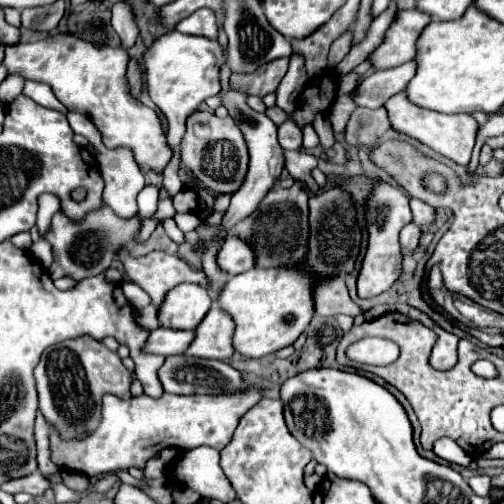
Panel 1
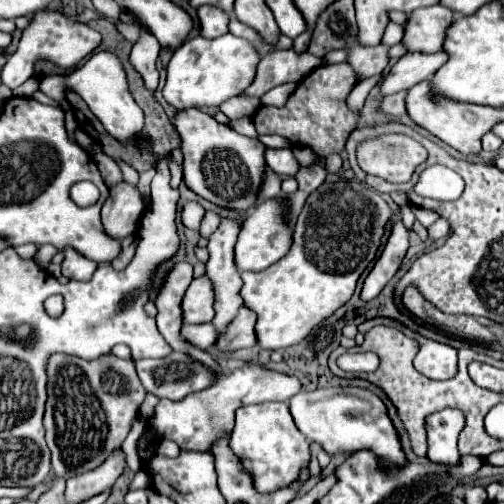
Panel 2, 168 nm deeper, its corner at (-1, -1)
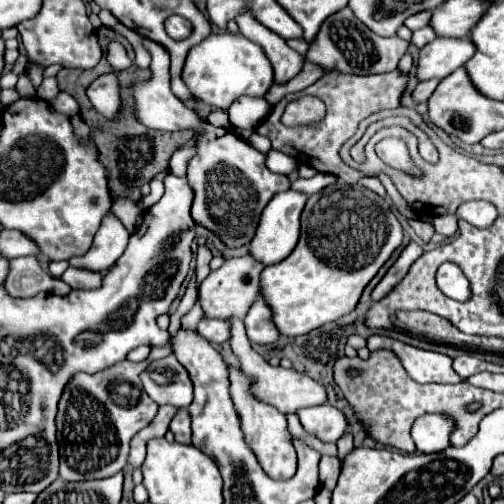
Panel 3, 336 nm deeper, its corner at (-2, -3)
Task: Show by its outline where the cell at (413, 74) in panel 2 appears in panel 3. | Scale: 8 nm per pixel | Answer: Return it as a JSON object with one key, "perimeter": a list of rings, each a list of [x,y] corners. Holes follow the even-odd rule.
{"perimeter":[[[435,38],[419,52],[419,80],[445,78],[463,66],[475,54],[475,44],[469,38]]]}

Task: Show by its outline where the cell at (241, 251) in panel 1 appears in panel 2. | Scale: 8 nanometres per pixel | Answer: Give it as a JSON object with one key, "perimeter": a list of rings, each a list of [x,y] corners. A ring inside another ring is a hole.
{"perimeter":[[[278,198],[264,202],[264,206],[256,206],[250,216],[246,218],[246,222],[242,224],[242,230],[238,234],[238,242],[234,246],[234,262],[236,268],[240,272],[260,272],[264,268],[268,268],[270,264],[278,262],[292,244],[292,236],[290,230],[286,230],[286,226],[282,226],[282,218],[278,218]]]}

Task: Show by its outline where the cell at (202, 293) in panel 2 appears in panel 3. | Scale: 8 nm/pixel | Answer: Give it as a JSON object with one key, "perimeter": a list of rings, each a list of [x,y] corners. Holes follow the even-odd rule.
{"perimeter":[[[251,254],[241,256],[241,258],[231,258],[225,260],[225,264],[211,272],[207,276],[207,280],[203,280],[201,288],[199,288],[199,302],[203,304],[205,310],[205,318],[239,318],[243,320],[251,308],[251,304],[261,298],[261,284],[259,284],[259,276],[263,272],[263,264],[257,262]]]}

